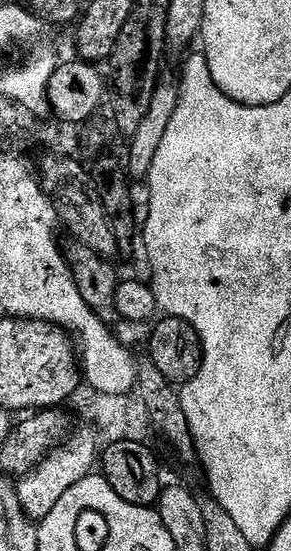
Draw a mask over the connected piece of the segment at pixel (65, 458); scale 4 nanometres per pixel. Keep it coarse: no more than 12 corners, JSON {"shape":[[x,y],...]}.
{"shape":[[87,425],[18,480],[20,505],[40,523],[99,461]]}

